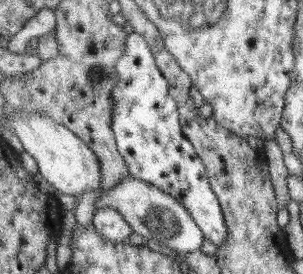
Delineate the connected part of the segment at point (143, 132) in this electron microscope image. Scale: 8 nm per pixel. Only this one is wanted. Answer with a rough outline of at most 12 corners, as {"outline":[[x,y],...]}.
{"outline":[[144,36],[116,62],[112,129],[130,177],[179,200],[218,249],[205,164]]}

